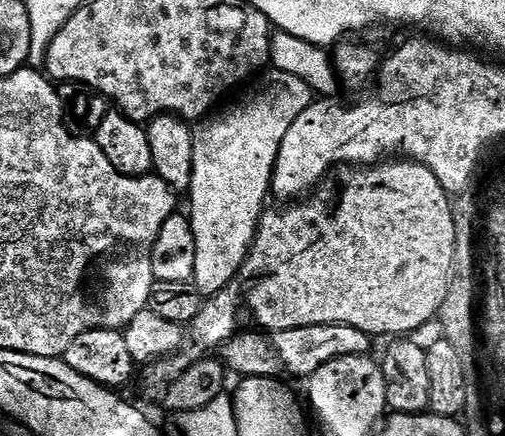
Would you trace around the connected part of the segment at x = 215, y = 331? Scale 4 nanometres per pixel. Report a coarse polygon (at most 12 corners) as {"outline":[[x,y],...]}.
{"outline":[[395,159],[268,208],[189,326],[405,337],[438,316],[451,197]]}

